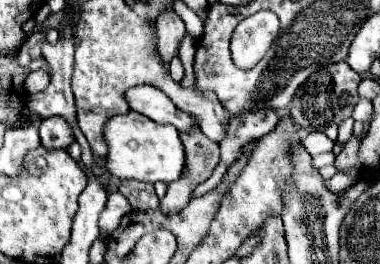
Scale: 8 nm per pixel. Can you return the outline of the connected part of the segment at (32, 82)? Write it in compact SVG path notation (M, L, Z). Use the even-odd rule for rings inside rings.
M42 69L32 71L26 78L24 89L28 94L38 93L46 89L50 83L49 75Z

